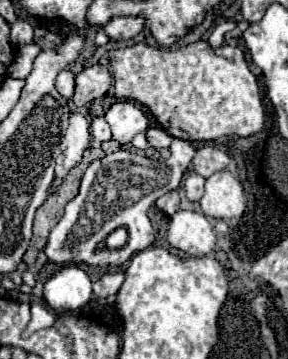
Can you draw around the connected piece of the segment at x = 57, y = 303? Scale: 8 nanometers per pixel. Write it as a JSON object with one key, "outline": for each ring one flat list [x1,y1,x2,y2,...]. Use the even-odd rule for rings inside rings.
{"outline":[[70,263,44,283,44,299,58,313,72,313,84,307,92,297,92,281,88,273]]}

